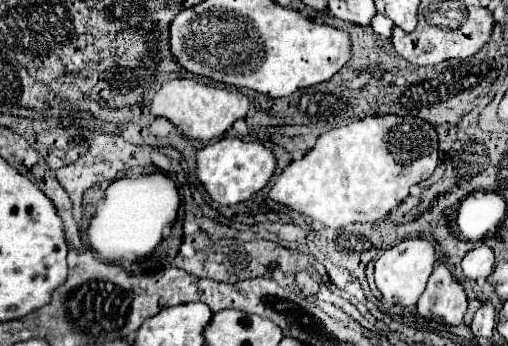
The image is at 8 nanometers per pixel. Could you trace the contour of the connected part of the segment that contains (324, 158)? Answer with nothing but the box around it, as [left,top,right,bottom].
[270,115,438,227]

